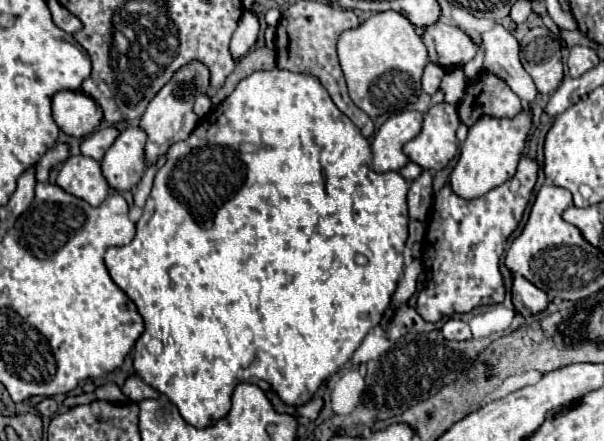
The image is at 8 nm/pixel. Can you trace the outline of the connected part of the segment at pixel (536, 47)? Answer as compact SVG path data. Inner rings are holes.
M531 28L521 40L521 64L533 78L539 94L553 94L563 82L561 46L545 28Z

